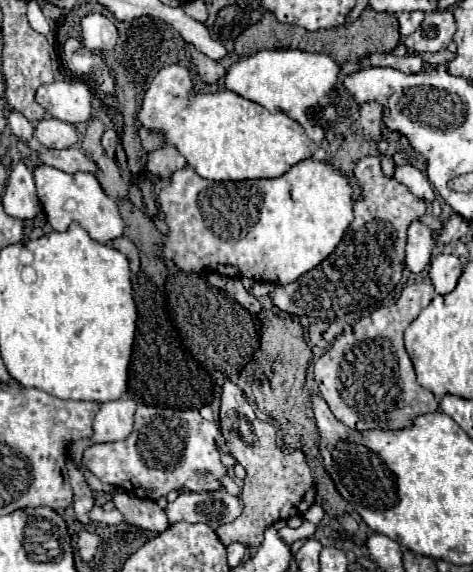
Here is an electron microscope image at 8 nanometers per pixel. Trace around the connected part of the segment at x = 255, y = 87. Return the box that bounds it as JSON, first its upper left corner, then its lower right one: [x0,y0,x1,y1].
[224,49,338,123]

